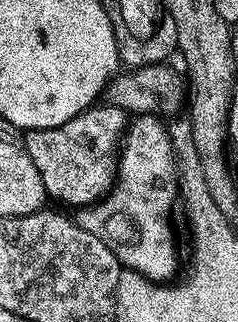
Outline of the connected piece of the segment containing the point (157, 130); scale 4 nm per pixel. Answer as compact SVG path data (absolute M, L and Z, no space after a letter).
M137 116L123 138L117 162L117 178L108 196L76 213L77 224L95 234L115 254L122 269L137 272L154 282L169 282L181 260L177 257L177 240L173 237L173 207L179 204L179 171L177 155L169 137L169 124L161 116Z

